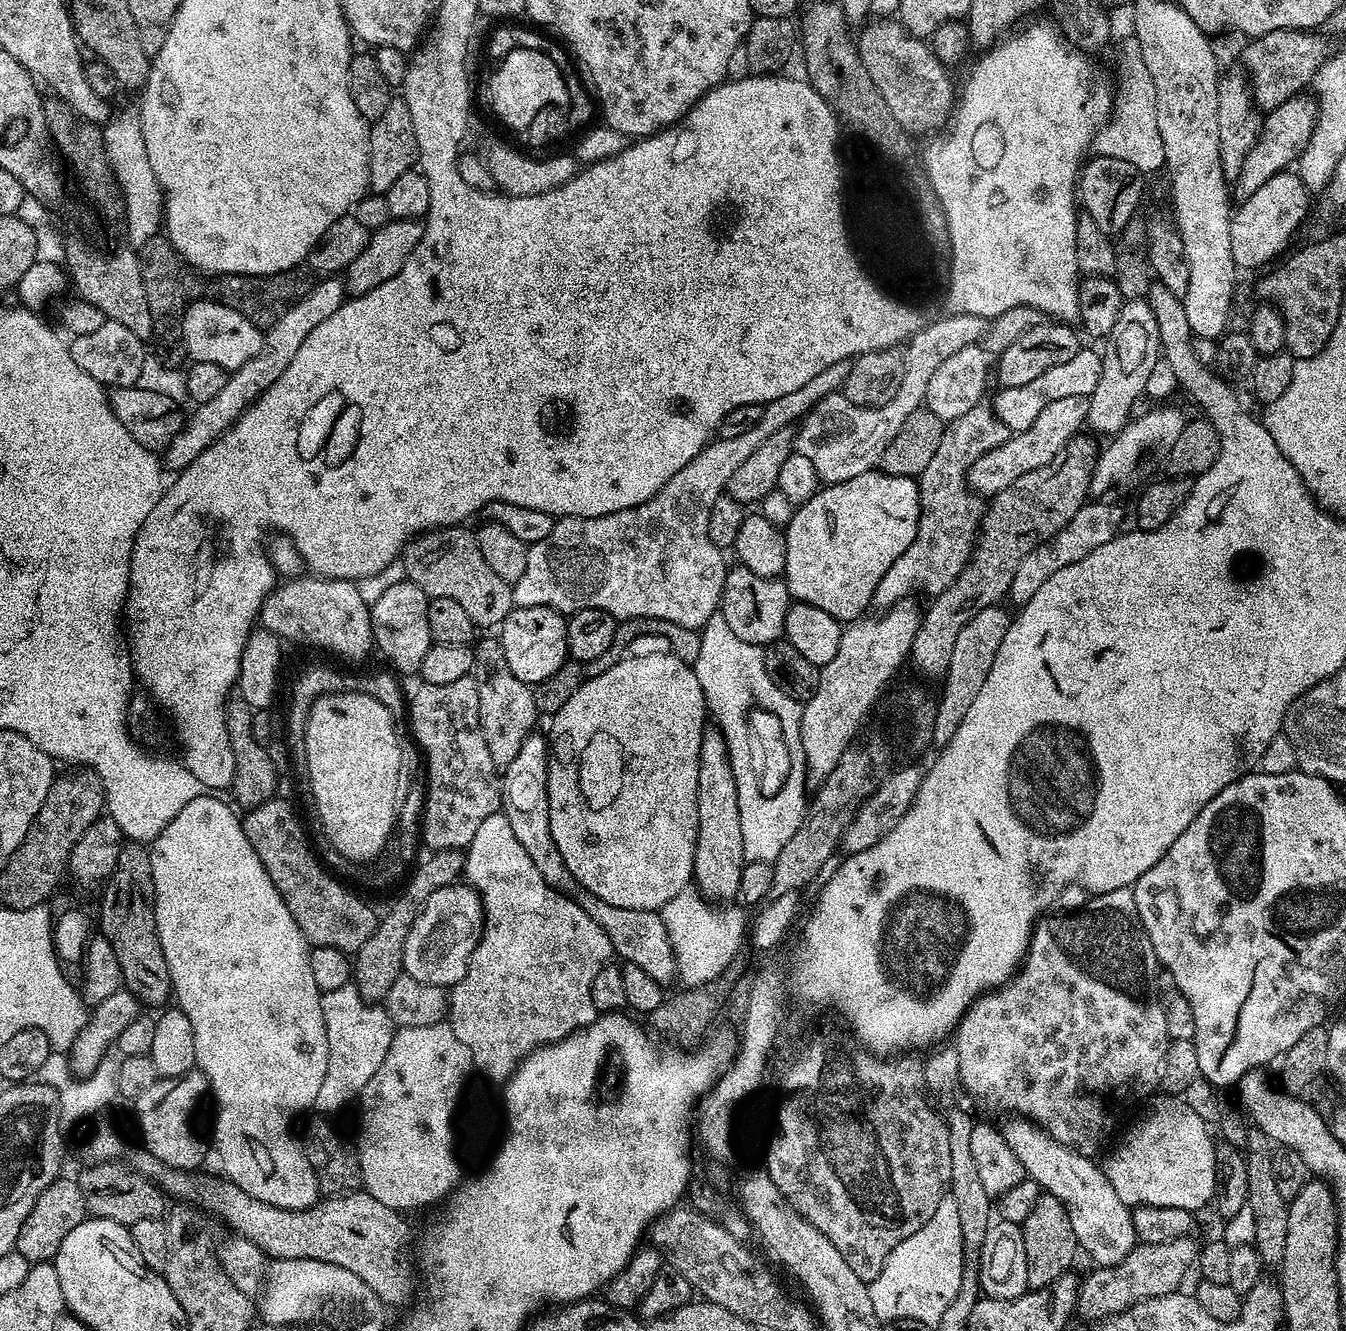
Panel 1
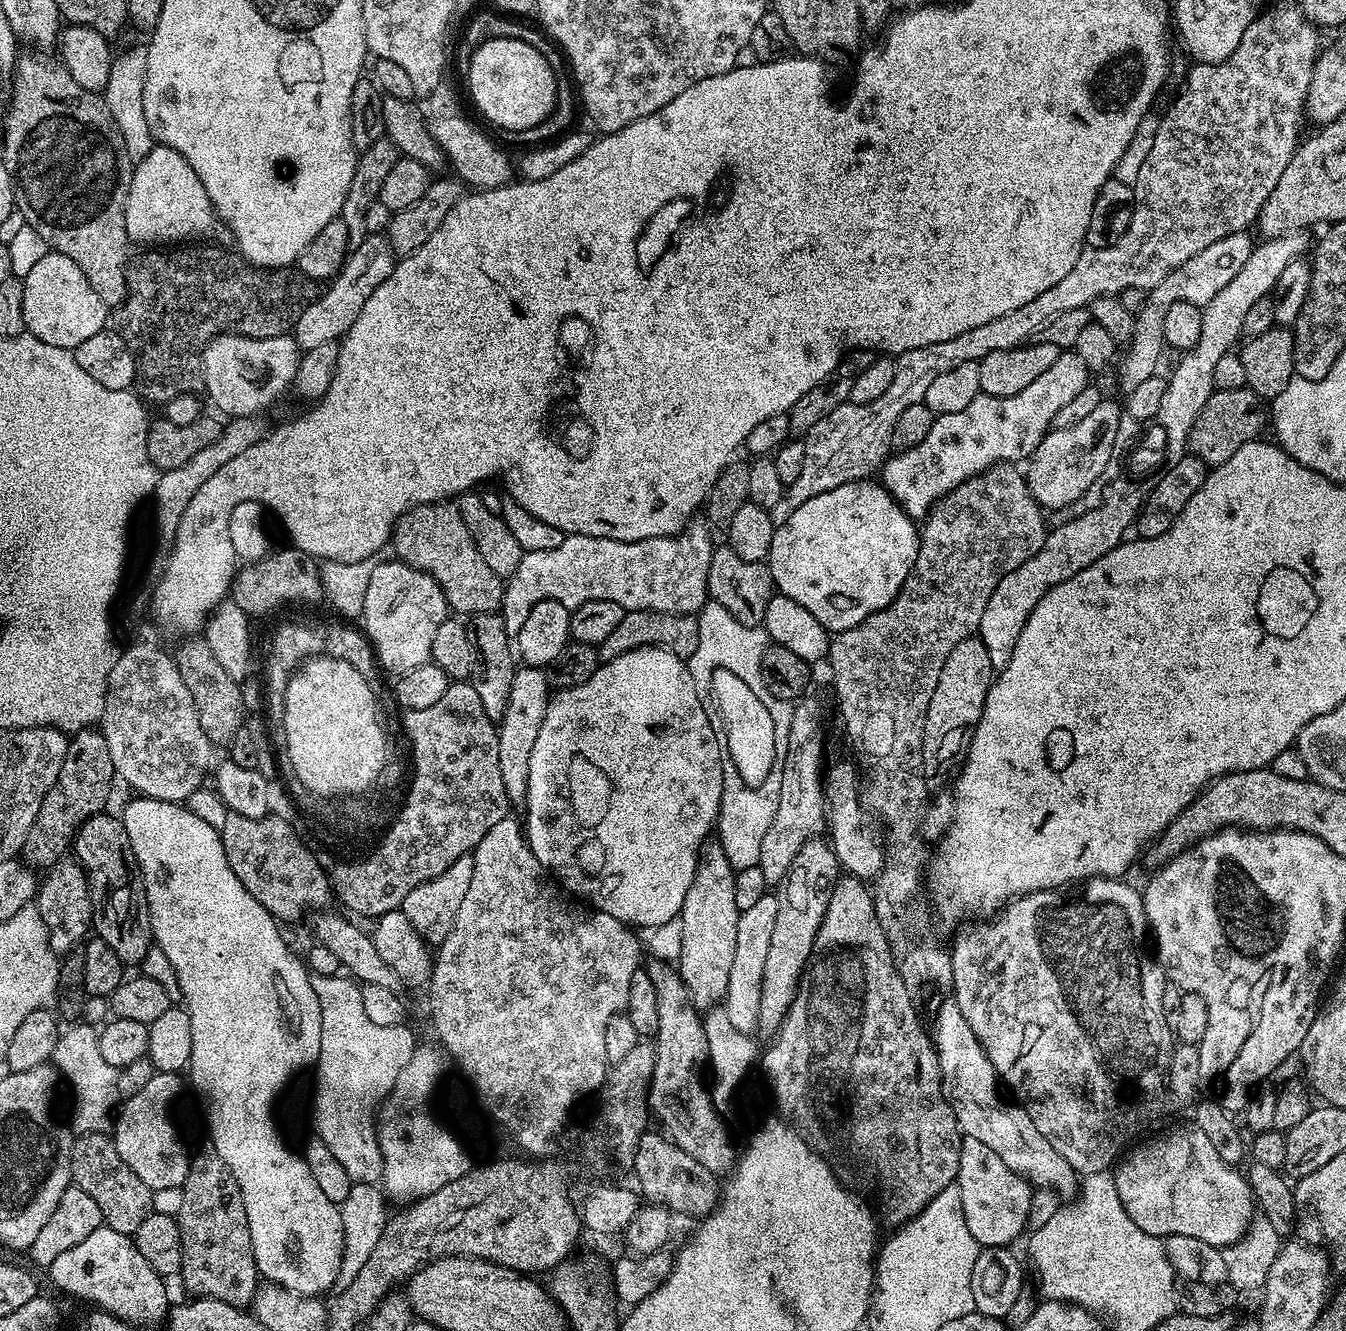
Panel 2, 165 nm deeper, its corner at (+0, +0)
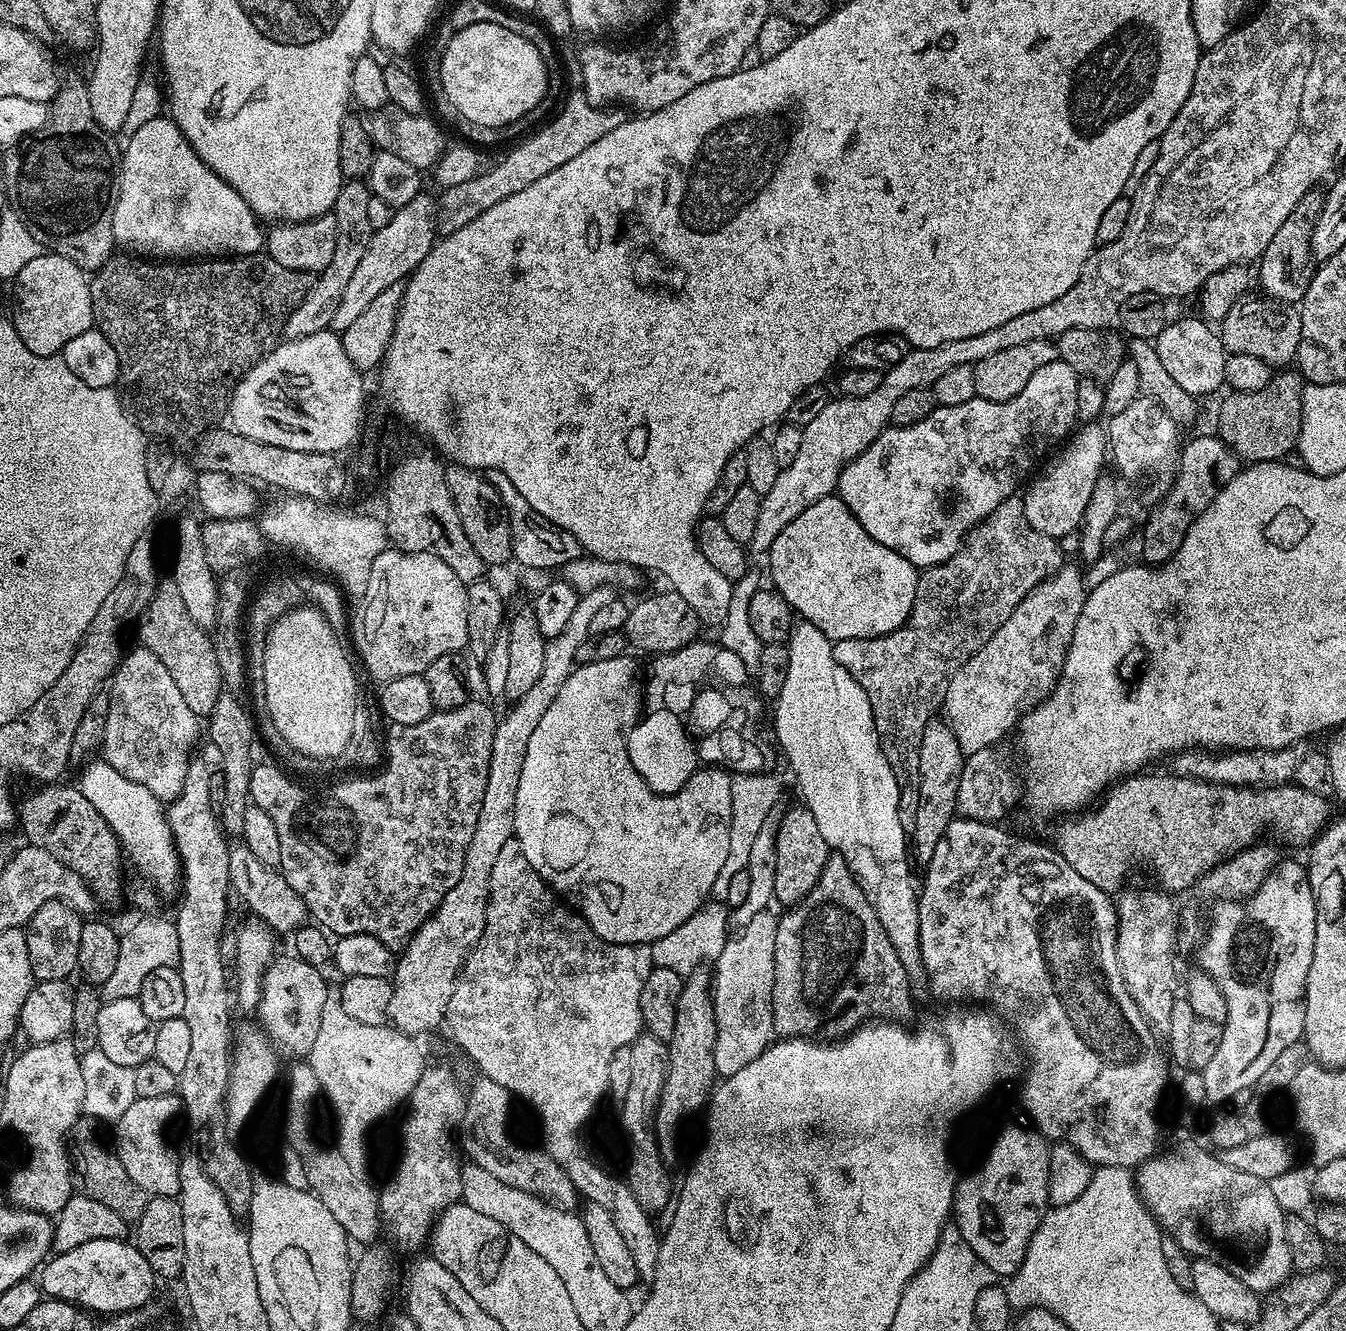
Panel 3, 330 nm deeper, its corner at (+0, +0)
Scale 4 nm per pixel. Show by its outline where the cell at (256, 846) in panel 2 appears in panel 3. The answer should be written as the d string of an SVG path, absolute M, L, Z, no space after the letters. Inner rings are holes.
M222 694L215 703L214 710L208 717L207 733L222 758L220 769L226 778L225 803L219 816L220 826L229 837L236 838L243 833L245 826L245 810L248 807L247 773L253 767L252 748L254 736L256 740L256 722L251 711L238 702L237 697L230 694Z

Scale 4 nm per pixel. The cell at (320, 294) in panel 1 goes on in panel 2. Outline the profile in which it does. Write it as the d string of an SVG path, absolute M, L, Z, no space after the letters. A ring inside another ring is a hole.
M369 234L362 243L355 245L349 251L343 268L332 277L328 288L319 293L306 310L302 310L302 318L298 318L294 329L294 339L301 349L307 350L314 346L335 344L354 326L358 314L362 314L362 306L366 306L366 298L390 278L392 269L395 268L397 257L388 245L387 239L380 234Z

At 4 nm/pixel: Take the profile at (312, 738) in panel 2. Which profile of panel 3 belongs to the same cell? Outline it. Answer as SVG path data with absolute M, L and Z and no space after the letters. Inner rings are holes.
M301 606L277 616L263 641L266 706L270 716L282 738L294 750L318 759L344 754L354 730L355 706L358 703L356 672L340 642L341 637L331 629L319 609L313 606Z

